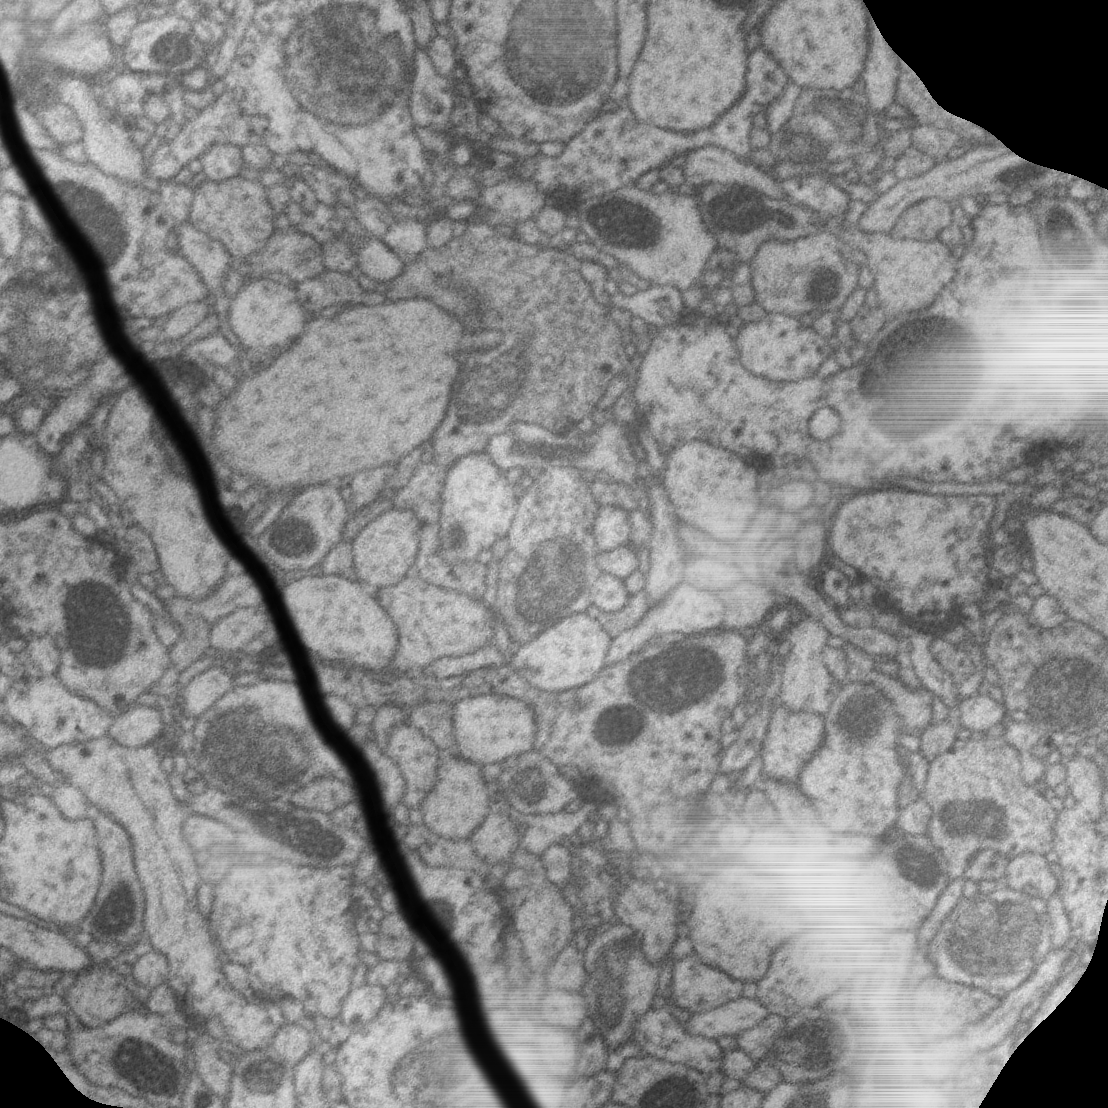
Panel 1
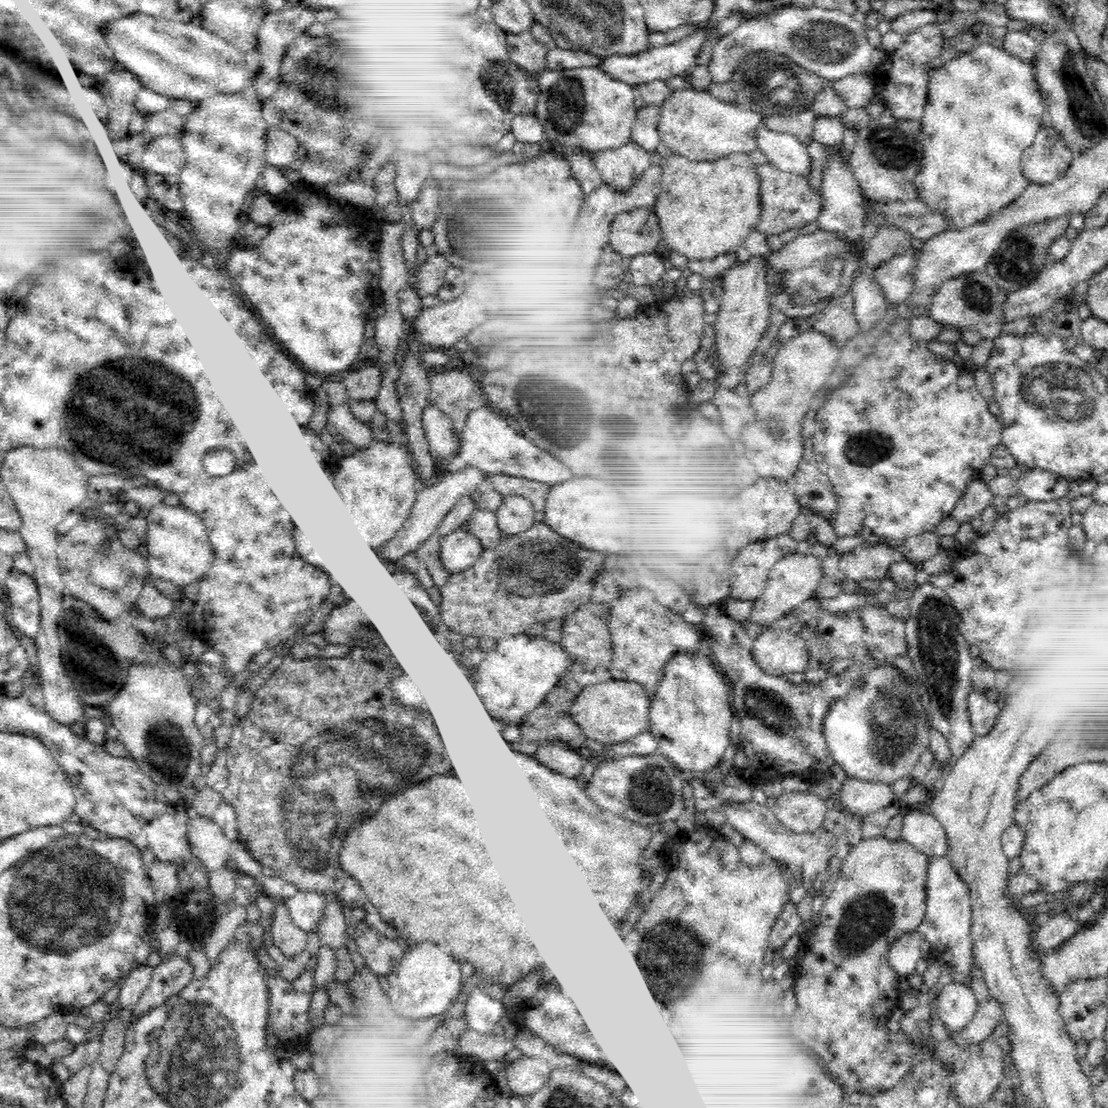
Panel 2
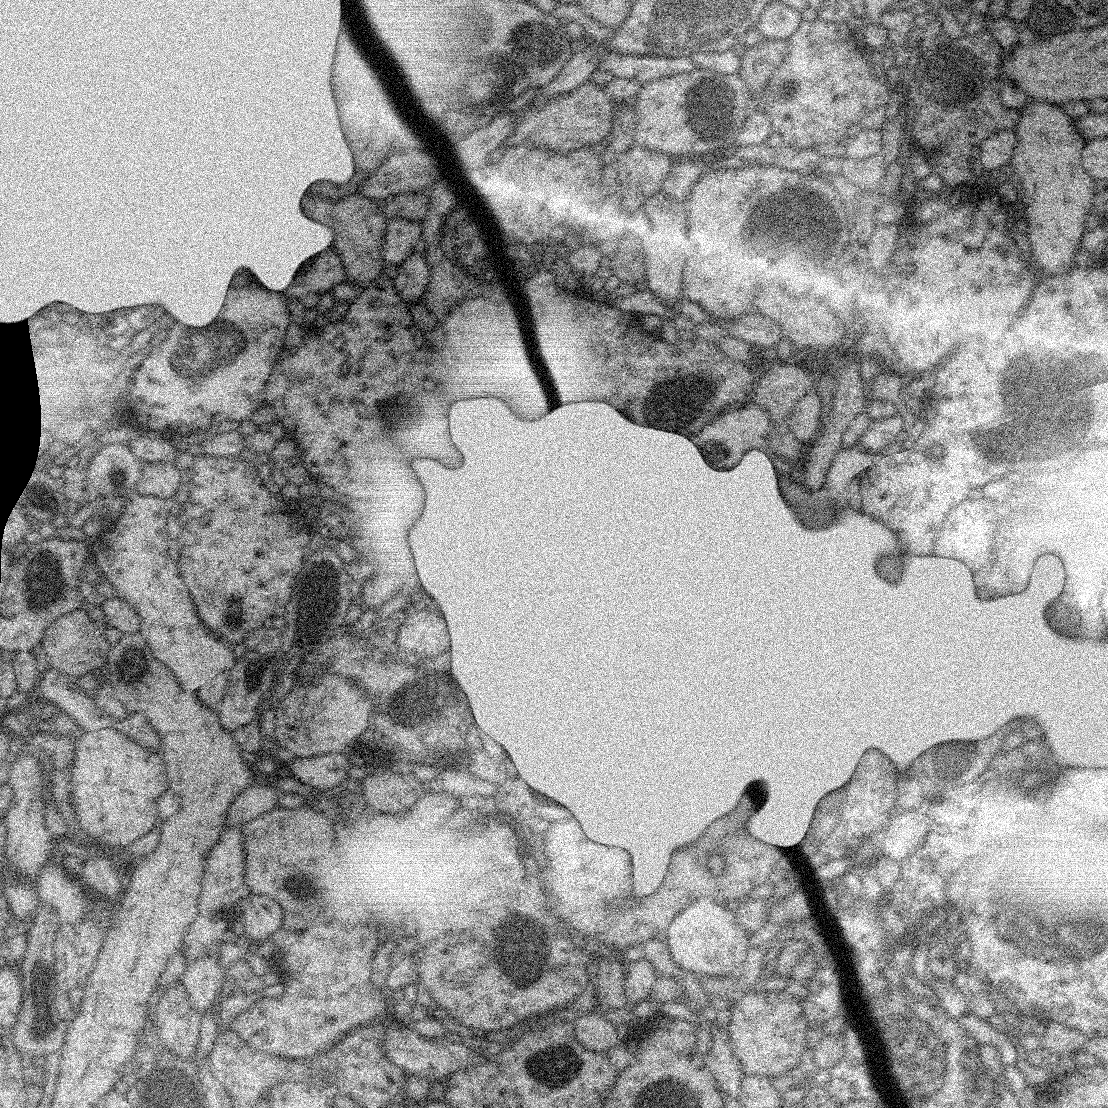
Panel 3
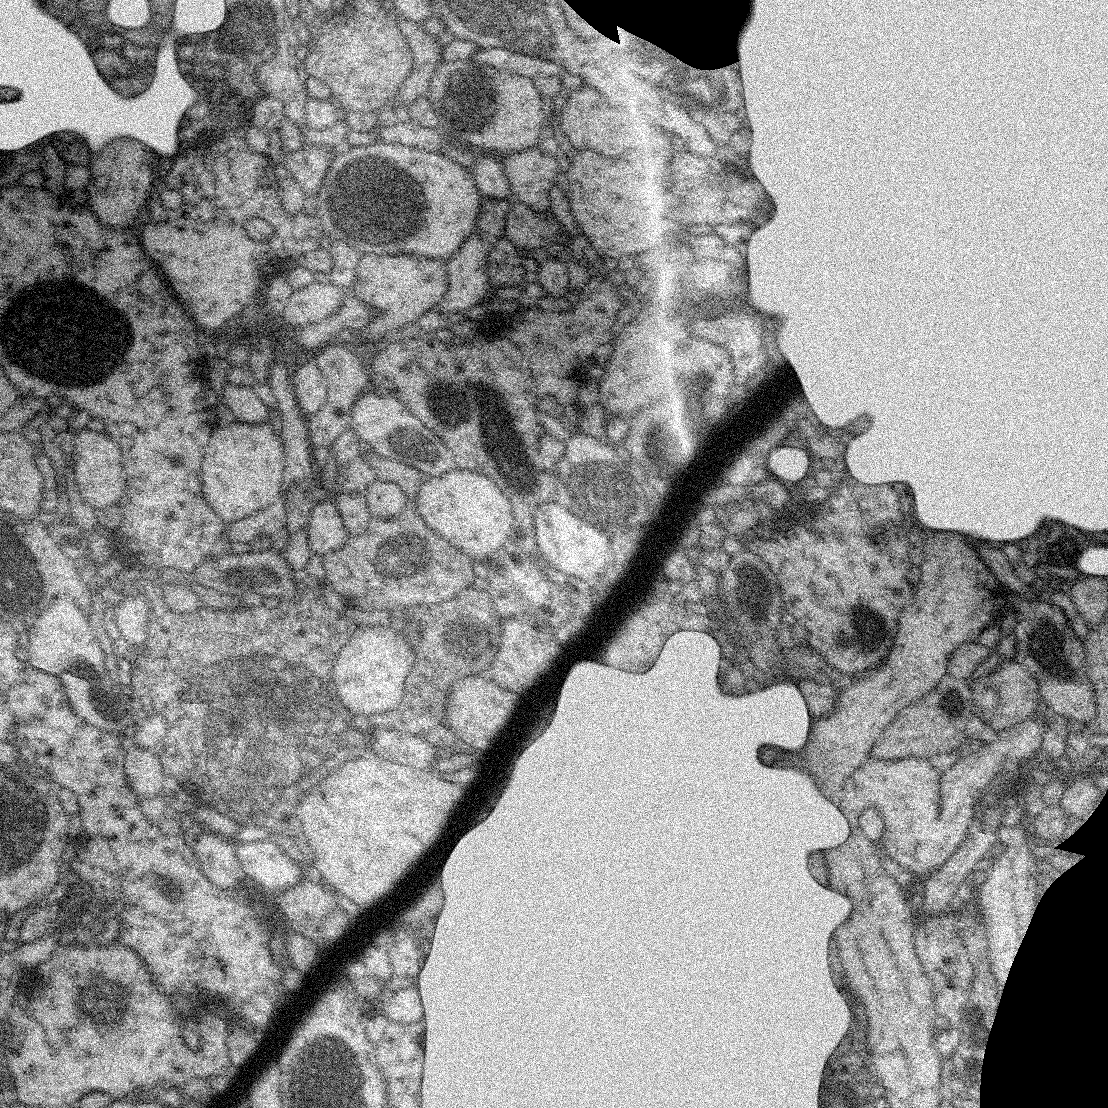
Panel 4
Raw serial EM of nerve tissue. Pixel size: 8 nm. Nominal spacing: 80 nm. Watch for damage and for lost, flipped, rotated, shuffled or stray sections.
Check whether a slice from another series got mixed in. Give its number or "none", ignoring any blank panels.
none

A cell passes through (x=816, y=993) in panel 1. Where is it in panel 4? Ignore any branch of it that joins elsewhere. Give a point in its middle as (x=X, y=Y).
(x=593, y=126)

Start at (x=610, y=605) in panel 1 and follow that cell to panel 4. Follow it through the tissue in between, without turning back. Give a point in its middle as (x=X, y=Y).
(x=386, y=500)

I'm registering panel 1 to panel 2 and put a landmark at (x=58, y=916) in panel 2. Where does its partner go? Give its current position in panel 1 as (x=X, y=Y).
(x=546, y=31)

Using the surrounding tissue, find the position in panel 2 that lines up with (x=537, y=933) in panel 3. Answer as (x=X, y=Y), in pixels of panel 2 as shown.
(x=656, y=944)

